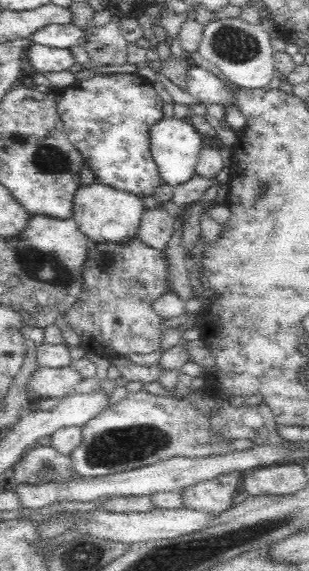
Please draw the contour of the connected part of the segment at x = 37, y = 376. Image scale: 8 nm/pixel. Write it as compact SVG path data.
M69 366L60 368L38 367L28 378L28 389L38 398L62 398L74 393L82 376Z

